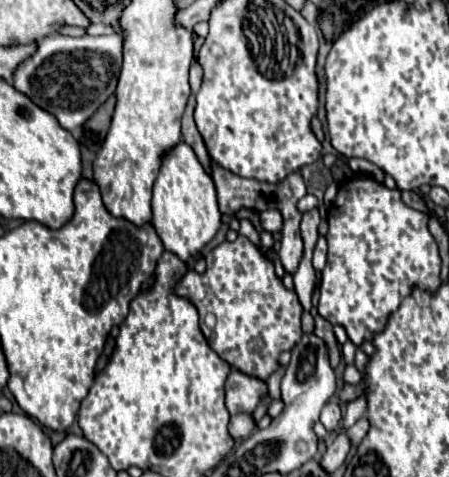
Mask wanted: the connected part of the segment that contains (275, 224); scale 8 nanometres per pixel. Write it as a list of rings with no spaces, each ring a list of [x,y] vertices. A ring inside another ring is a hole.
[[[267,209],[261,213],[261,225],[269,233],[277,233],[283,227],[283,215],[277,209]]]

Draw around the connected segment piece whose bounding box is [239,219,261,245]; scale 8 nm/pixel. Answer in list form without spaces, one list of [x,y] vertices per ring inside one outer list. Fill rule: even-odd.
[[[243,219],[241,221],[241,229],[239,229],[239,235],[245,235],[251,243],[255,243],[255,245],[259,245],[261,241],[259,241],[259,233],[255,231],[255,227],[251,225],[251,221],[247,221],[247,219]]]

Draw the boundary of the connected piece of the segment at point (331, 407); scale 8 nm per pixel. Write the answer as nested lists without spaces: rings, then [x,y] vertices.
[[[329,401],[323,411],[321,411],[321,423],[325,425],[327,431],[335,431],[341,423],[341,409],[339,409],[339,403],[335,401]]]

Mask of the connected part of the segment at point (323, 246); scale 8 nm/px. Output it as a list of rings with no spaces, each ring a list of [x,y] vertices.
[[[319,237],[315,253],[313,253],[315,271],[321,271],[325,267],[325,261],[327,261],[327,241],[325,241],[325,237]]]

